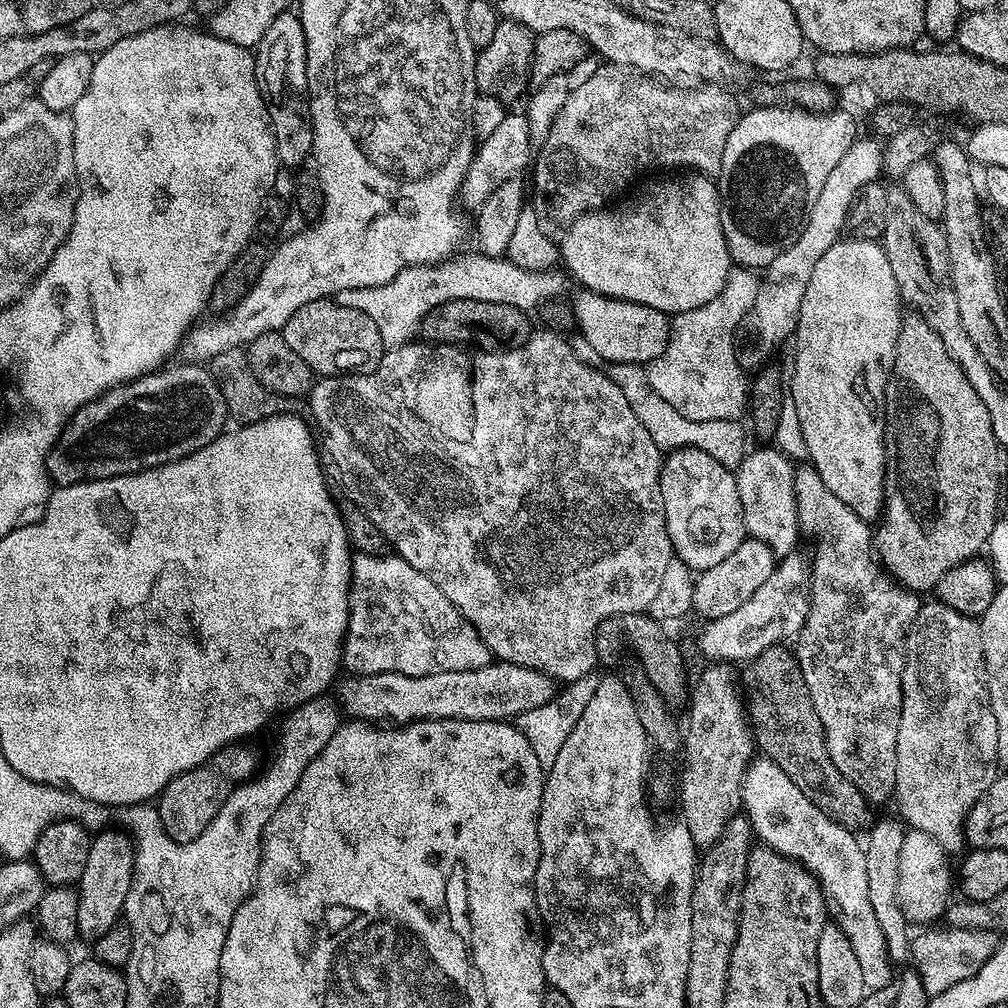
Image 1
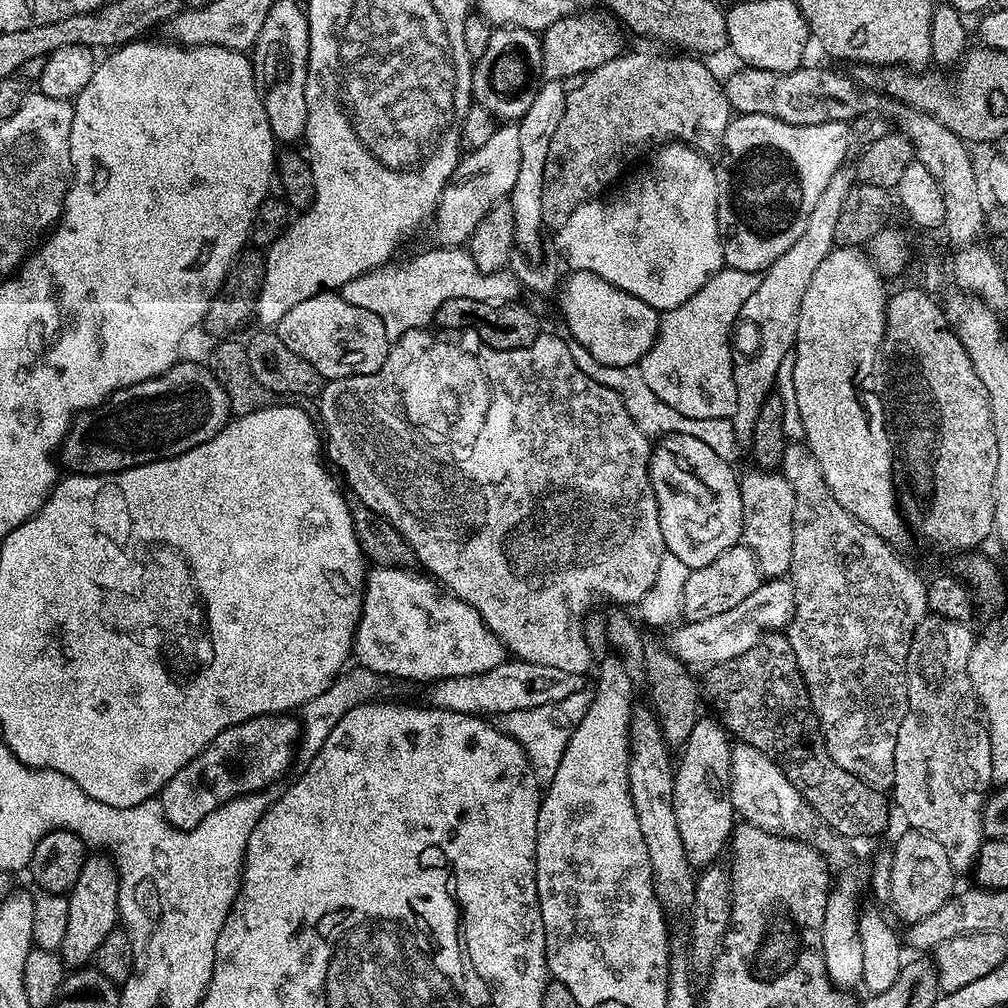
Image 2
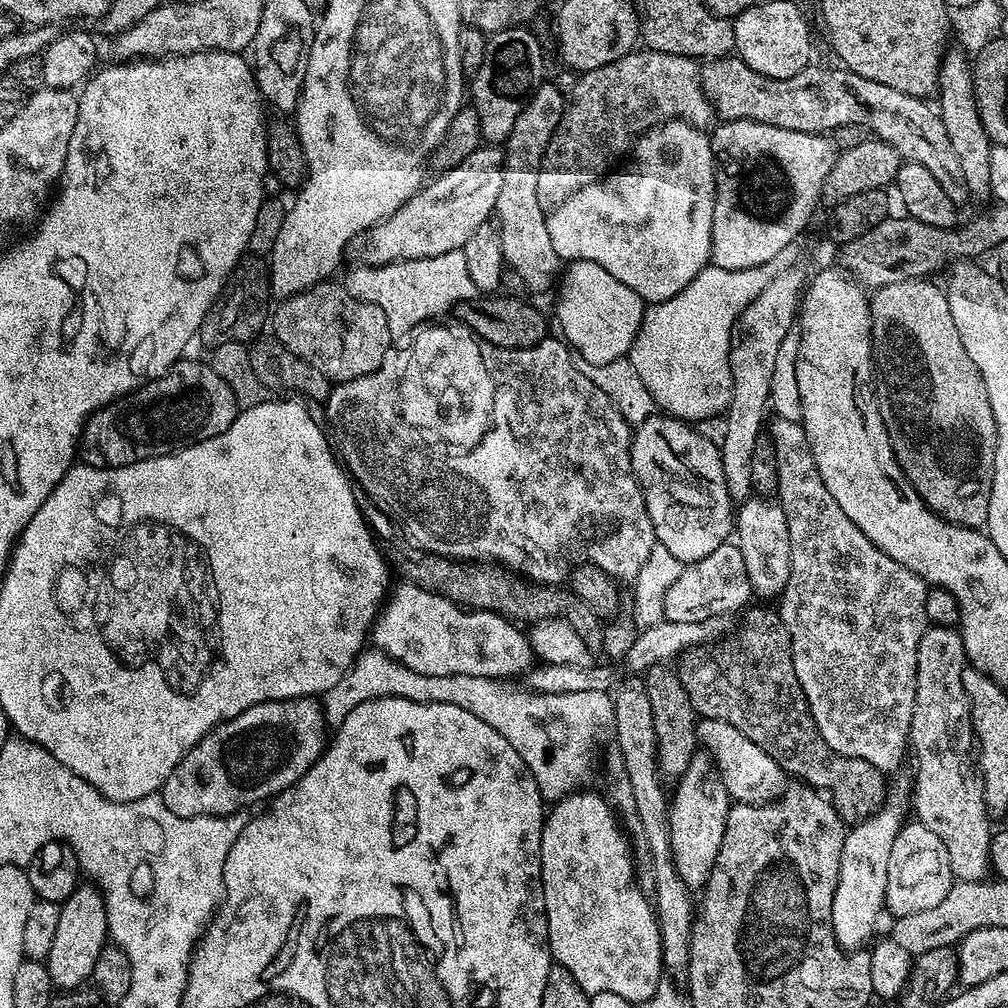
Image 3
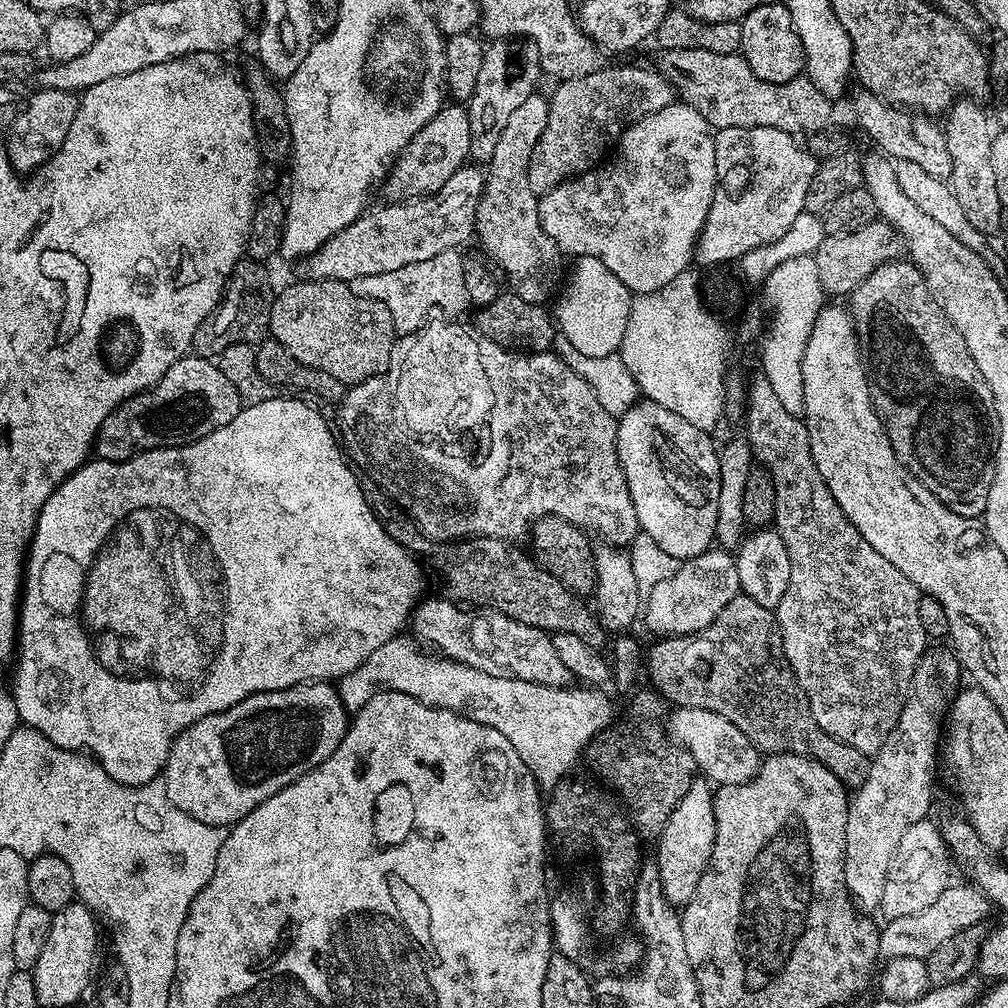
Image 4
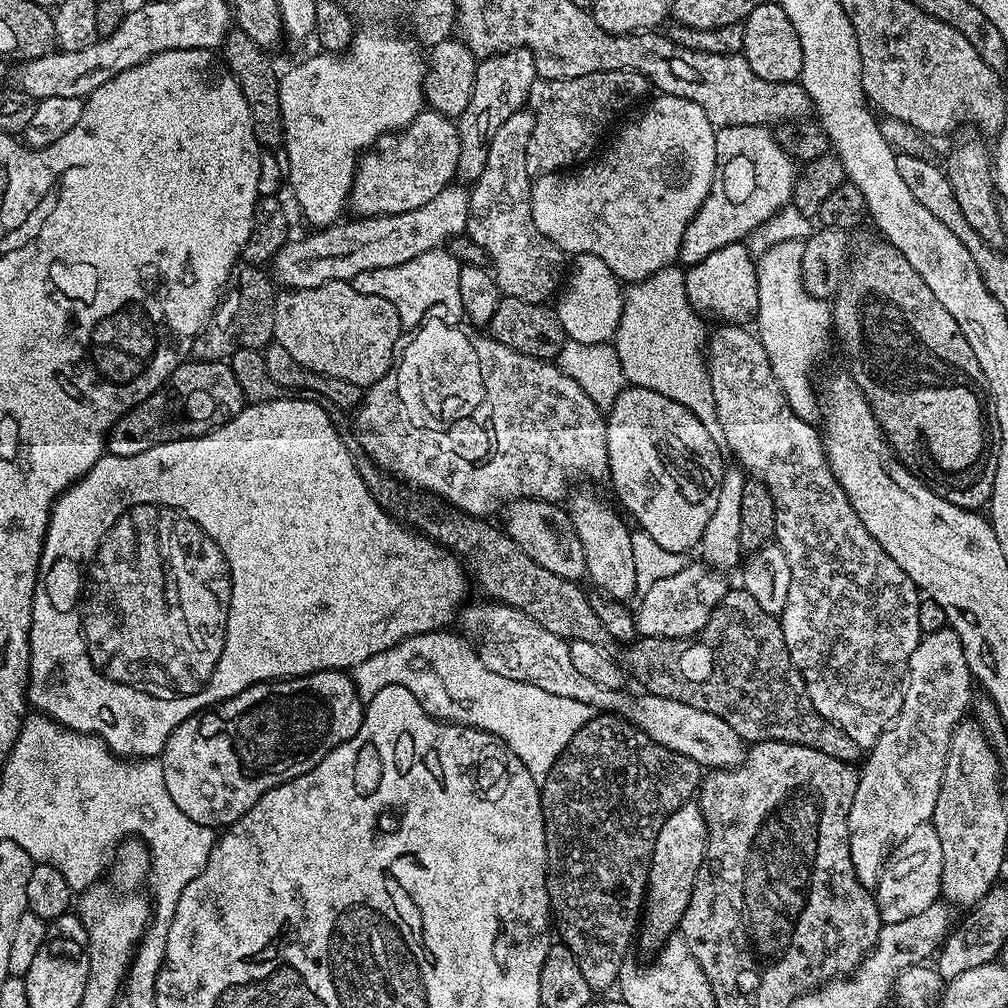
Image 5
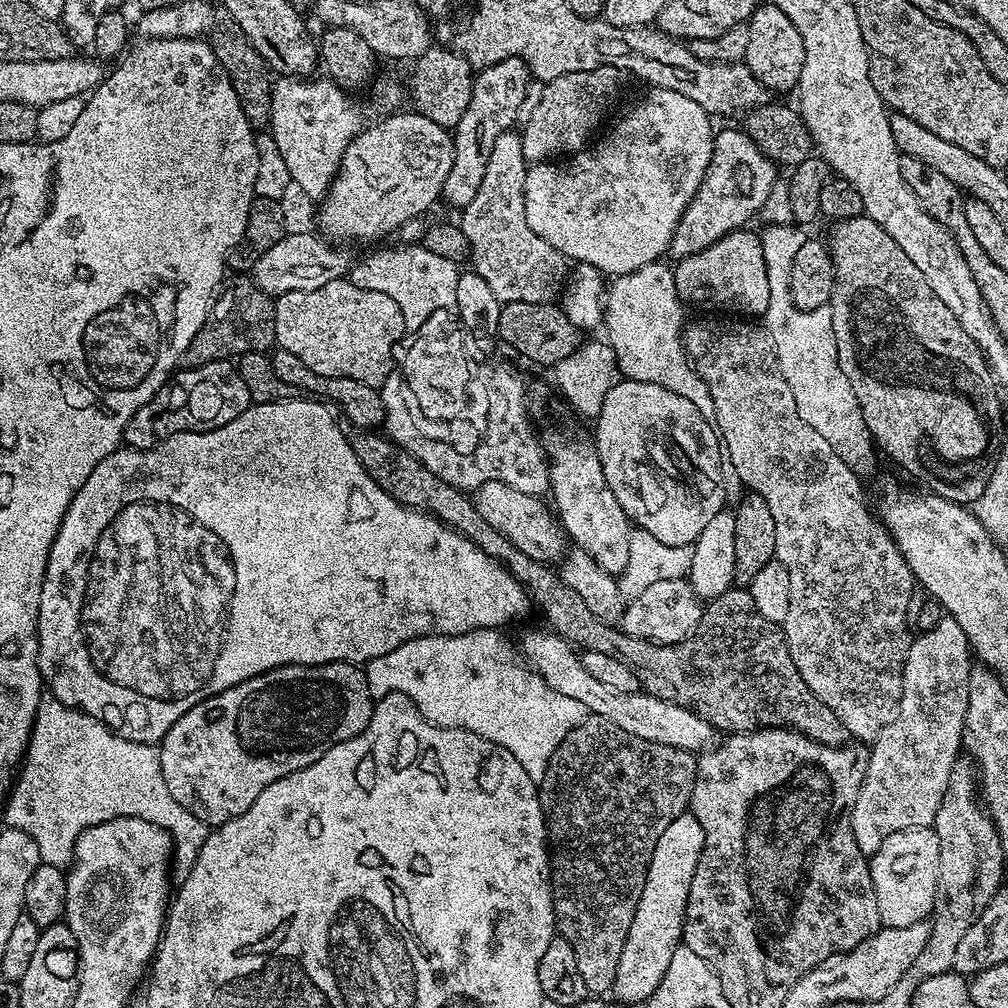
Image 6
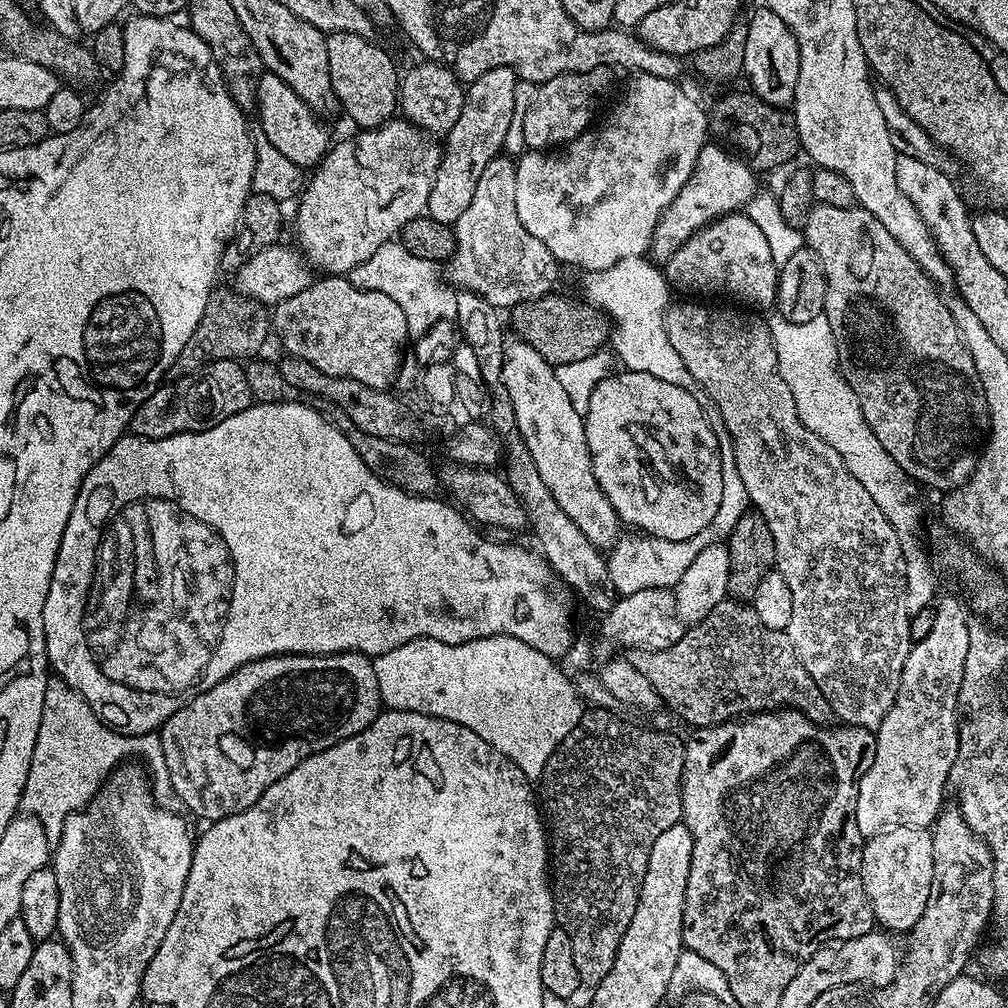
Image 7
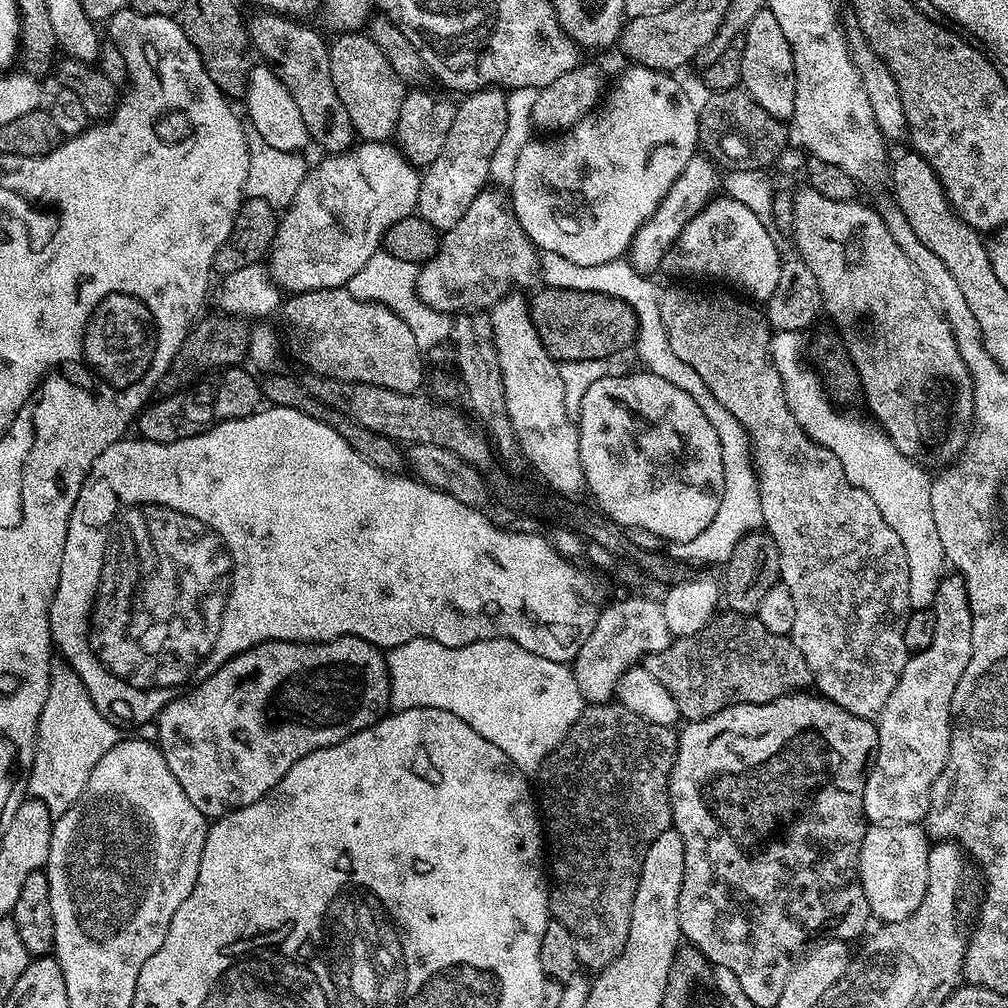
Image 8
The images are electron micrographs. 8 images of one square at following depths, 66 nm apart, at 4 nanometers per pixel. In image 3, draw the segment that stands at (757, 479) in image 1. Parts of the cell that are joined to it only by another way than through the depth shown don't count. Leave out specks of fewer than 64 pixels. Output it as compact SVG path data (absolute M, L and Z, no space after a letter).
M751 495L739 505L734 516L734 542L746 558L746 574L753 593L779 597L790 578L790 530L786 530L786 514L775 499Z

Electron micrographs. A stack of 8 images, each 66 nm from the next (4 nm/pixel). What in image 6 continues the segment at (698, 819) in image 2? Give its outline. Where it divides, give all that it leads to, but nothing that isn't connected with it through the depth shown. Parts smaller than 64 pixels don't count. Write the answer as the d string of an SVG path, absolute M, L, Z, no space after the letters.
M691 814L674 818L662 830L662 838L658 838L646 870L646 886L642 886L642 898L638 898L630 934L626 934L626 946L622 946L622 958L618 958L612 992L622 1003L640 1006L651 998L669 969L676 948L681 947L690 882L694 882L694 870L698 870L703 849L704 831L698 818Z

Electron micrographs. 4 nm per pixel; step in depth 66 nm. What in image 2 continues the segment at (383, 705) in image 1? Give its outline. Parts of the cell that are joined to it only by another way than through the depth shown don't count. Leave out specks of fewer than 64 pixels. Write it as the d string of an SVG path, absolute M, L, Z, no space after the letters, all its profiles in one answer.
M515 658L505 660L492 670L478 675L462 675L445 680L437 680L431 685L427 703L433 708L454 710L479 716L497 714L536 706L557 704L565 701L571 694L585 689L587 677L583 673L556 669L541 663L526 662Z

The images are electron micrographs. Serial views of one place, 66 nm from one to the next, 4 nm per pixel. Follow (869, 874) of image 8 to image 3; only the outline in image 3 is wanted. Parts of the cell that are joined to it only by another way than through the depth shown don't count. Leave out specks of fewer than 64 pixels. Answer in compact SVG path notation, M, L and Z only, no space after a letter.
M919 822L905 823L894 838L894 850L890 850L890 866L886 874L886 894L884 895L885 909L889 913L892 911L893 917L896 918L906 914L918 914L921 910L934 910L934 906L938 906L938 902L942 902L942 898L950 894L953 883L950 854L946 854L946 846L942 846L938 834L926 830L926 826L922 826Z

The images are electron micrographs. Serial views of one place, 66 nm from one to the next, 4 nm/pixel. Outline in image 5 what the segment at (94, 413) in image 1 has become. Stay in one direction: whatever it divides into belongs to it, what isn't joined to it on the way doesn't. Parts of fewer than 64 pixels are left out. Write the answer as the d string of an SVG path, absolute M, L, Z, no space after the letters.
M192 358L179 364L157 392L150 394L122 418L118 418L118 422L114 422L114 426L106 434L106 448L111 455L129 456L142 454L142 450L150 450L166 442L185 440L191 436L205 436L207 432L212 432L218 426L233 420L244 407L246 407L246 401L242 394L242 386L238 386L238 378L234 378L232 369L227 363Z

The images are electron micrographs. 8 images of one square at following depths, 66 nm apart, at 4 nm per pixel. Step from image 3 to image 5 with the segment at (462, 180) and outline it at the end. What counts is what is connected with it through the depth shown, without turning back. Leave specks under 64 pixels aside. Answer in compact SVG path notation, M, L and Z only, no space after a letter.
M453 182L434 194L426 206L418 206L418 210L406 210L393 216L345 219L329 227L309 231L309 236L301 240L289 239L274 257L275 279L281 285L284 283L285 289L317 288L331 280L350 282L362 274L362 270L398 266L402 262L410 262L410 258L418 258L418 254L426 254L432 248L444 248L456 236L465 235L469 195L469 189L463 183Z

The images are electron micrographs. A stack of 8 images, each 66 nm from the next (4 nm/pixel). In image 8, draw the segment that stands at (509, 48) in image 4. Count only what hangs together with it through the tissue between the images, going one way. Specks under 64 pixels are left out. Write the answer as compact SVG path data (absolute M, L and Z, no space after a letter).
M484 88L481 92L467 93L461 100L464 101L456 104L454 126L450 126L450 134L446 134L442 154L434 158L420 178L420 193L416 203L418 215L437 230L453 228L458 218L470 210L470 202L474 202L474 198L478 198L478 194L489 187L490 158L494 158L494 150L498 150L498 142L502 142L502 133L506 130L507 95L501 89Z

